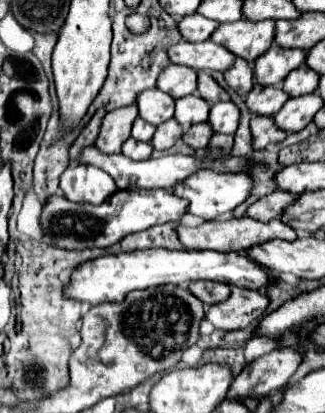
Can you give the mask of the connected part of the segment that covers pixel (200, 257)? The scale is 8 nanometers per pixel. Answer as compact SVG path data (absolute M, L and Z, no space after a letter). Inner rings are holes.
M147 249L147 251L119 253L119 255L105 255L79 265L73 271L71 283L65 289L65 293L71 299L99 305L105 301L111 301L111 303L123 301L125 295L133 289L149 289L165 283L179 285L183 281L197 281L197 279L211 279L211 281L221 281L221 283L247 287L247 289L263 289L263 287L269 287L269 283L277 283L273 273L265 271L259 263L253 263L253 259L249 259L245 253Z

